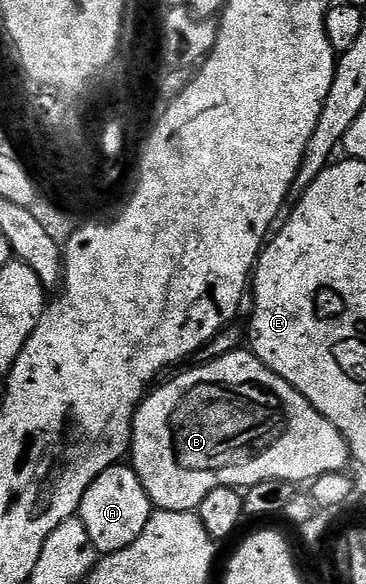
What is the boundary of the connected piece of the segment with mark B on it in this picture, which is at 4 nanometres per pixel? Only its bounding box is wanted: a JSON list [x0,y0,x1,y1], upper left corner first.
[130,349,346,513]

